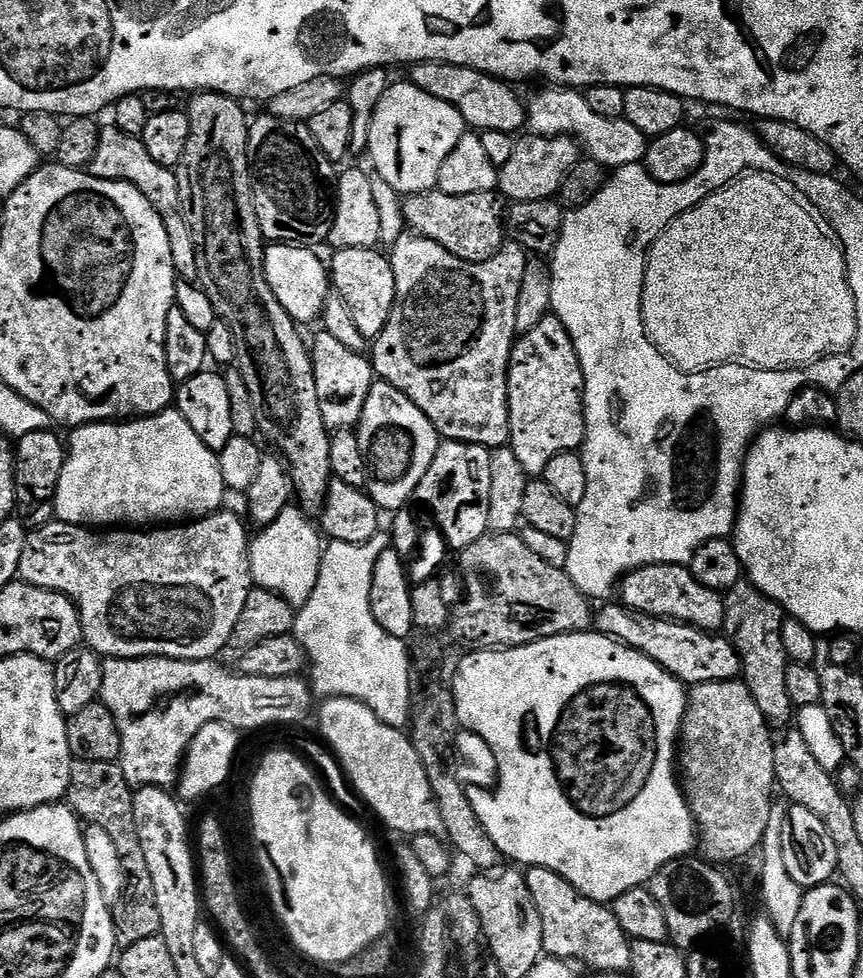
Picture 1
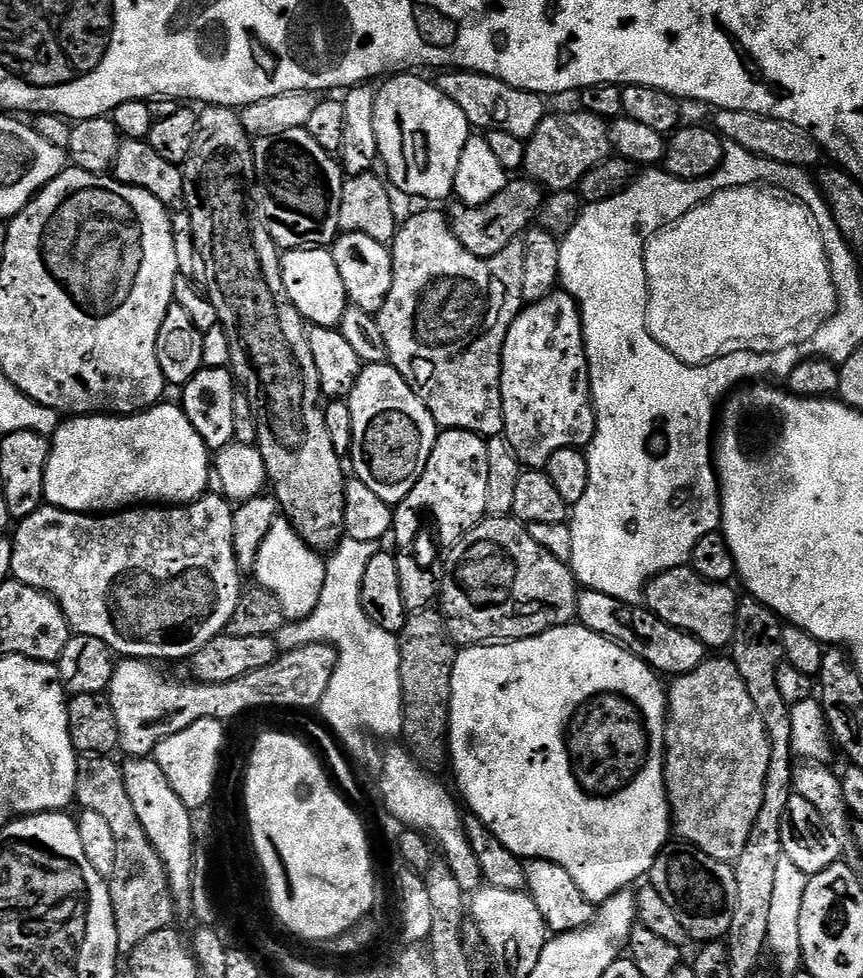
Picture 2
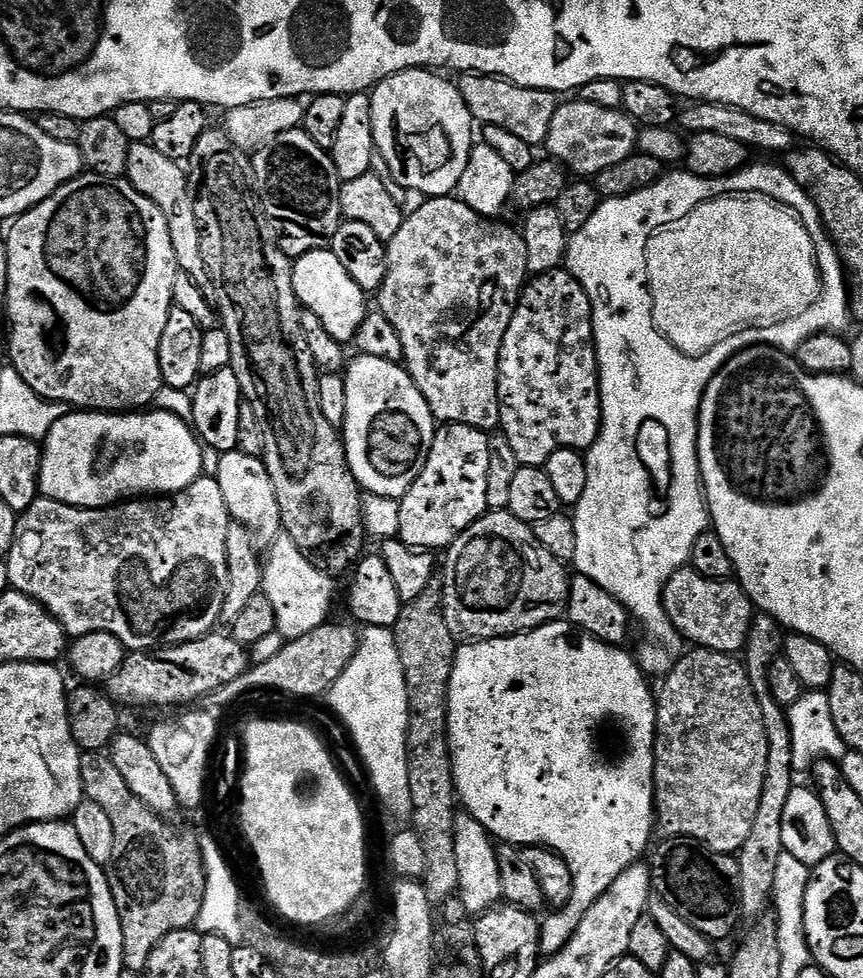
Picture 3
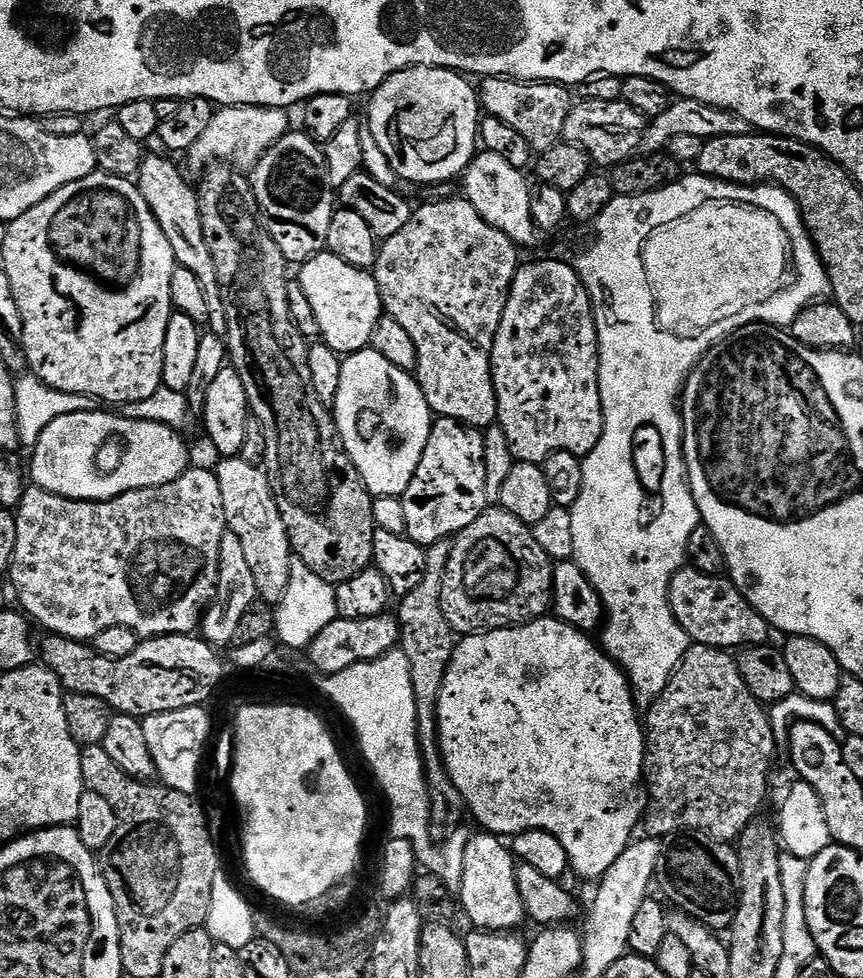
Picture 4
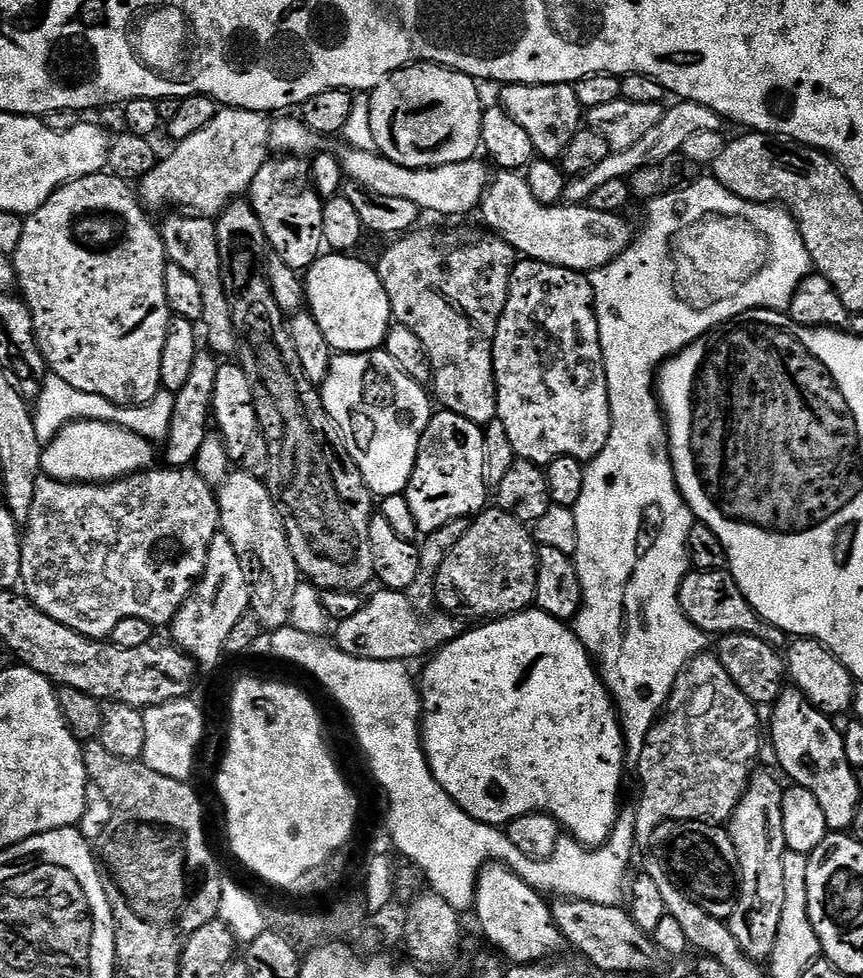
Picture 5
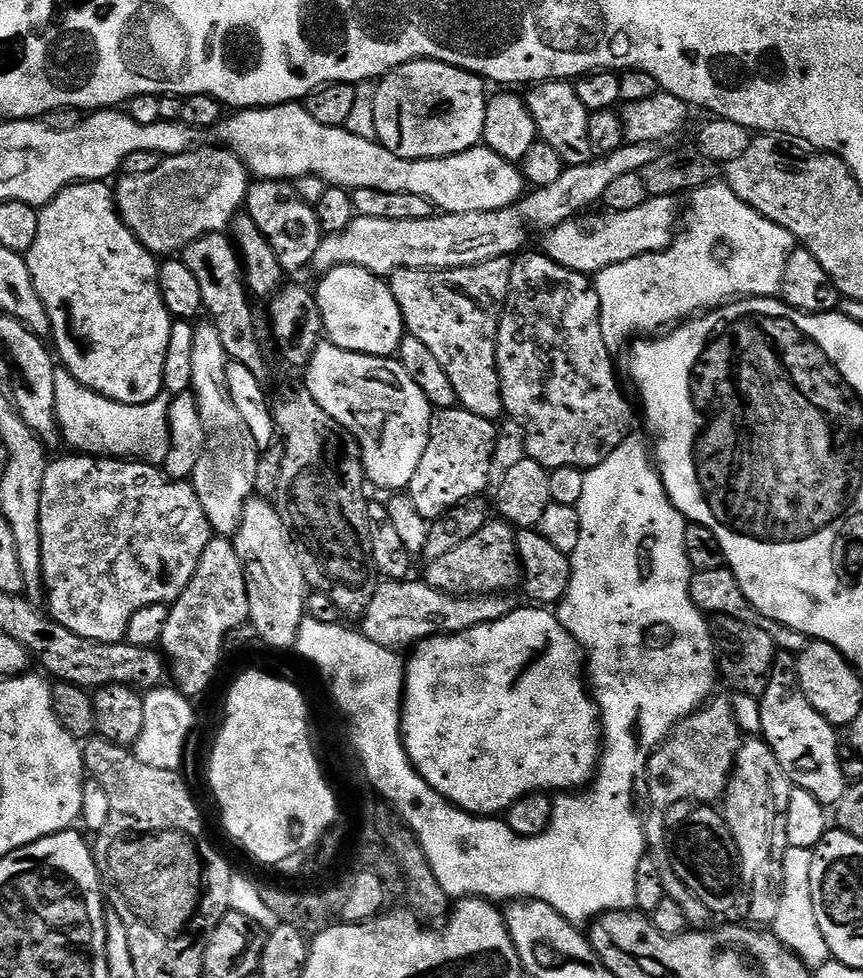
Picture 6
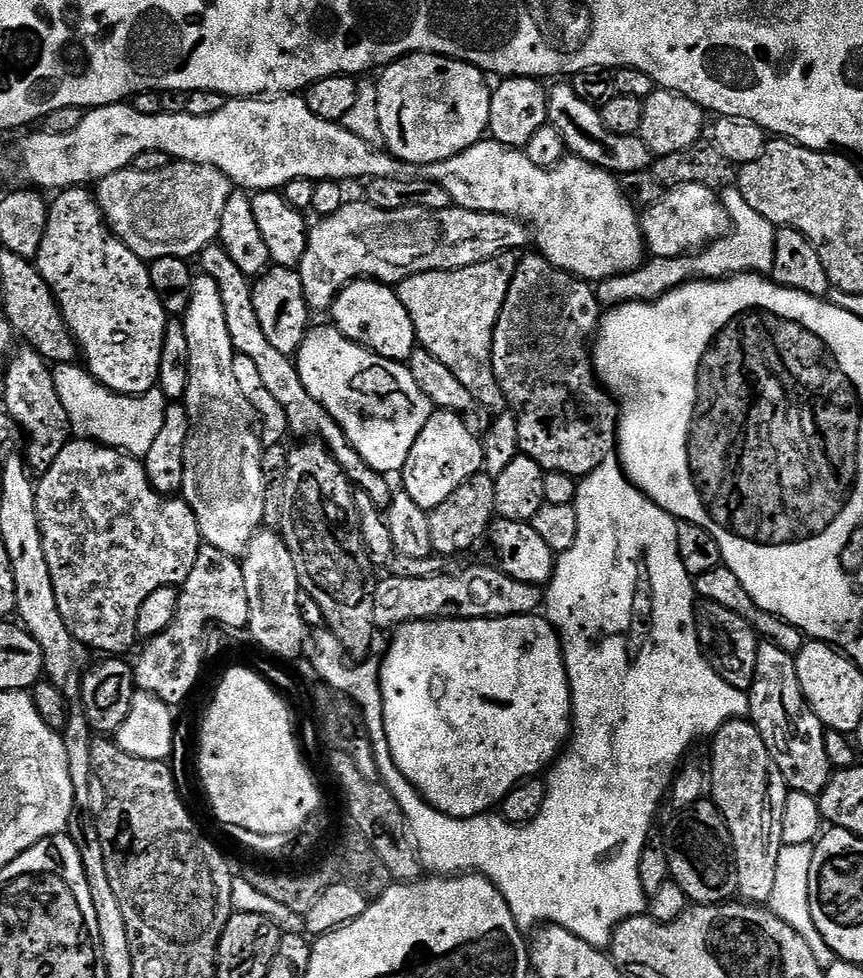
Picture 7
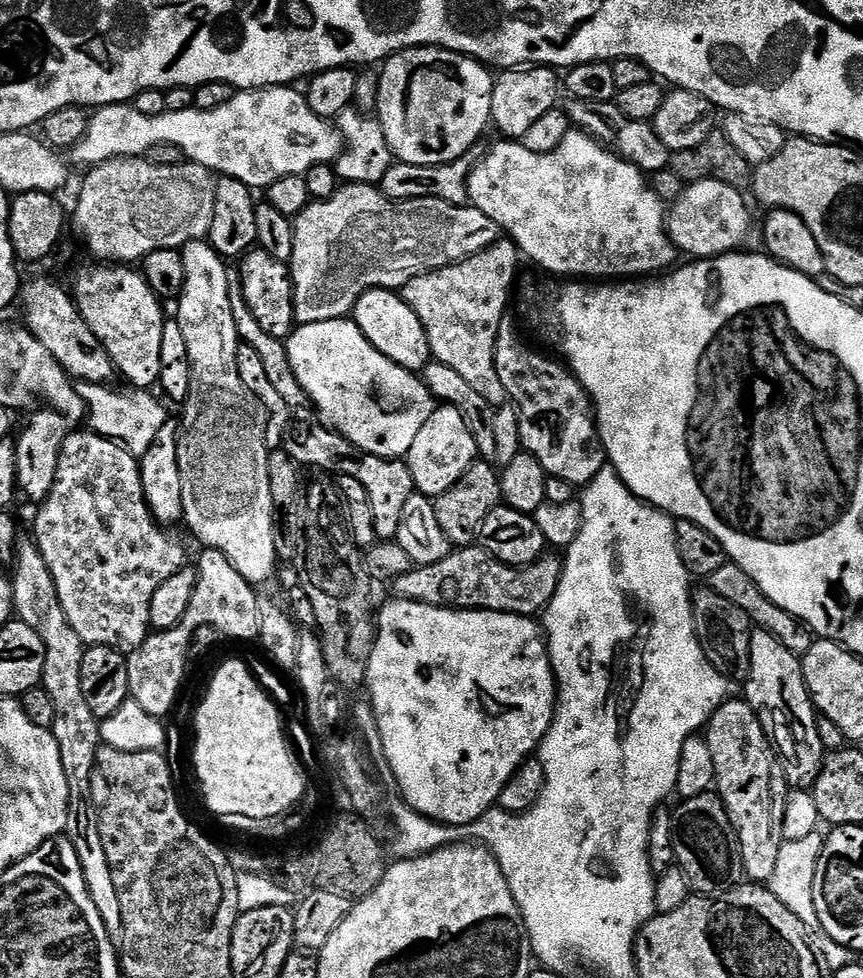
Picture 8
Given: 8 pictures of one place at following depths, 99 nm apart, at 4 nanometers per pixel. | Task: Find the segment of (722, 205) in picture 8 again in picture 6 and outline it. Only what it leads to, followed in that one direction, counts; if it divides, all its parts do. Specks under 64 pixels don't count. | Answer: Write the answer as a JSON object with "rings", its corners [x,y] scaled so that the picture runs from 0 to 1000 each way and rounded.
{"rings":[[[752,200],[751,204],[744,207],[744,211],[738,211],[736,215],[721,215],[720,217],[701,216],[699,218],[700,221],[683,220],[680,223],[677,223],[683,223],[683,225],[672,223],[658,225],[655,229],[649,229],[645,233],[629,238],[630,251],[628,251],[628,257],[630,261],[642,268],[647,268],[666,278],[676,278],[678,280],[696,278],[698,276],[702,276],[702,272],[720,270],[736,262],[765,258],[768,254],[775,254],[779,246],[786,240],[783,228],[787,225],[789,228],[790,225],[790,213],[788,217],[786,206],[787,203],[783,200]]]}

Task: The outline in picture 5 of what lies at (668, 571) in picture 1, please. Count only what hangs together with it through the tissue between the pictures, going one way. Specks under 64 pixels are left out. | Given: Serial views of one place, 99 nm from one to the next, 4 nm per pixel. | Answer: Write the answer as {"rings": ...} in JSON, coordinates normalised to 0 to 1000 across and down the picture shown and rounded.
{"rings":[[[842,583],[838,585],[798,584],[788,600],[788,619],[795,632],[800,632],[804,640],[812,642],[817,648],[825,649],[826,646],[826,651],[844,650],[848,646],[869,648],[874,652],[883,652],[883,656],[888,656],[893,663],[900,665],[907,664],[914,657],[915,651],[912,646],[888,636],[874,624],[874,620],[864,616],[860,603],[855,603],[855,595]]]}

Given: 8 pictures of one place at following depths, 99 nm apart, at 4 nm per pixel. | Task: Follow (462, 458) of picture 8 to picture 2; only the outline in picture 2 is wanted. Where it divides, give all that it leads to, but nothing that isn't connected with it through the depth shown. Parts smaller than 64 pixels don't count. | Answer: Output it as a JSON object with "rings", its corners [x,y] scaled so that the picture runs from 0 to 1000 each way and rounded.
{"rings":[[[525,438],[511,441],[505,447],[505,455],[498,464],[498,472],[494,472],[494,481],[489,489],[475,501],[475,505],[465,515],[458,516],[454,544],[465,556],[465,561],[473,562],[487,544],[487,524],[497,524],[505,531],[505,540],[510,543],[510,552],[516,558],[528,556],[550,536],[555,536],[563,528],[563,488],[568,485],[568,476],[563,472],[565,450],[548,442],[537,442]]]}

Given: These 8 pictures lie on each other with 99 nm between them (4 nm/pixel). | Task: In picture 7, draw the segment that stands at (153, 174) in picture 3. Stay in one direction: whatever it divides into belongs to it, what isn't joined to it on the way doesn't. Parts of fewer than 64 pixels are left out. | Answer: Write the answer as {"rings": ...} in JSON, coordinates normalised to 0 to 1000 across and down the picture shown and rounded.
{"rings":[[[253,247],[240,249],[229,263],[235,281],[248,284],[253,288],[253,299],[257,301],[257,317],[262,317],[262,337],[267,337],[267,350],[275,361],[294,370],[304,381],[304,392],[317,407],[322,407],[322,415],[335,427],[341,427],[348,434],[357,434],[367,428],[368,414],[362,404],[350,395],[350,387],[345,382],[340,365],[326,362],[319,354],[313,354],[304,333],[299,330],[299,320],[294,318],[294,305],[292,304],[293,287],[268,266],[267,260]]]}

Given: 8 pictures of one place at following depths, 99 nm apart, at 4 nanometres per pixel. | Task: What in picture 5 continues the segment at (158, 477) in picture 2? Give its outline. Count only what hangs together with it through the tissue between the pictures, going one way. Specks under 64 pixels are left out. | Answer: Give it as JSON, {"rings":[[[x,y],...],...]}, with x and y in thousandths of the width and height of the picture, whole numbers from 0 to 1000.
{"rings":[[[90,429],[79,434],[56,454],[50,455],[51,463],[46,473],[50,486],[60,491],[78,491],[80,494],[124,494],[139,491],[143,487],[153,487],[156,483],[170,483],[182,473],[177,451],[165,448],[136,434],[124,434],[112,429]]]}

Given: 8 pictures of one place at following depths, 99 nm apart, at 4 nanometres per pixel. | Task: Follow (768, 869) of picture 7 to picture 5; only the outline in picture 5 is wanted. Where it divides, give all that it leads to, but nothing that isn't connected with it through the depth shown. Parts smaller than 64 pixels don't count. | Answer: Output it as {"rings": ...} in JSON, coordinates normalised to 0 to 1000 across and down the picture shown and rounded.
{"rings":[[[873,788],[860,820],[855,820],[848,837],[841,844],[844,856],[851,861],[857,887],[857,913],[846,948],[851,959],[855,959],[855,967],[860,967],[869,981],[890,984],[899,970],[902,947],[906,943],[906,930],[911,926],[908,873],[913,866],[911,853],[906,853],[906,816],[910,807],[904,806],[903,800],[892,790],[881,788]]]}

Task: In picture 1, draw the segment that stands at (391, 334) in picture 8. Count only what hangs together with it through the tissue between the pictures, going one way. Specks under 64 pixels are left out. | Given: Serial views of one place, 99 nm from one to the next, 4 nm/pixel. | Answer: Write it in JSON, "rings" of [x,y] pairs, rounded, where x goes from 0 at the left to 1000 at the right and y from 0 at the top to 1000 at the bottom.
{"rings":[[[315,247],[306,256],[306,279],[308,288],[313,288],[313,297],[327,309],[327,313],[340,327],[349,332],[360,327],[370,328],[380,313],[382,302],[382,274],[371,267],[370,257],[346,249]]]}

